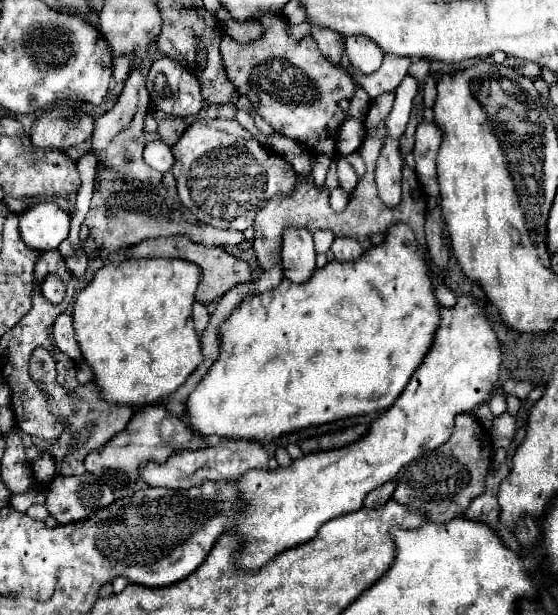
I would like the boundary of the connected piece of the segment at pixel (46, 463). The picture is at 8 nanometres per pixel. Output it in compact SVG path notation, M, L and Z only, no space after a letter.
M41 454L41 456L37 456L33 462L31 462L31 466L33 466L33 476L35 476L35 480L39 480L41 484L47 484L47 482L51 482L55 476L57 476L57 472L53 472L53 460L49 458L49 454Z

